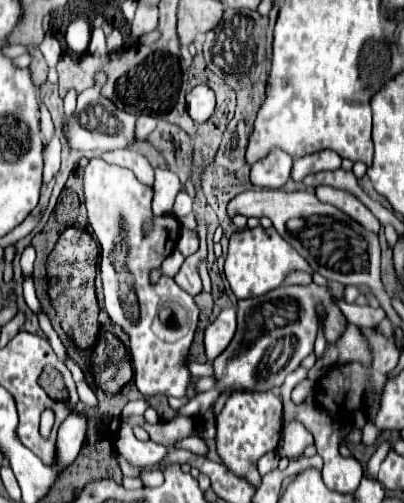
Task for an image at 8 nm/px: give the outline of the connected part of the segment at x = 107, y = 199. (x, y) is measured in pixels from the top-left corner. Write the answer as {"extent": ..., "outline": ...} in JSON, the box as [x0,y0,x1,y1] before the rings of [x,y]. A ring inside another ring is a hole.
{"extent":[83,157,200,397],"outline":[[[96,157],[96,159],[90,159],[83,181],[89,226],[100,245],[100,277],[104,287],[104,307],[110,319],[116,325],[120,325],[130,339],[134,383],[147,397],[159,393],[166,397],[184,397],[192,381],[192,375],[188,371],[188,351],[194,339],[200,309],[194,303],[194,297],[182,291],[172,277],[162,275],[154,287],[148,281],[150,269],[160,267],[166,255],[174,251],[180,225],[170,215],[164,215],[164,217],[152,215],[152,209],[150,209],[152,187],[142,185],[136,179],[136,175],[126,167],[108,165]],[[146,221],[152,221],[150,231],[144,231]],[[166,301],[178,303],[184,311],[190,311],[186,339],[168,343],[168,341],[162,341],[152,331],[154,315],[158,315],[160,307]]]}

